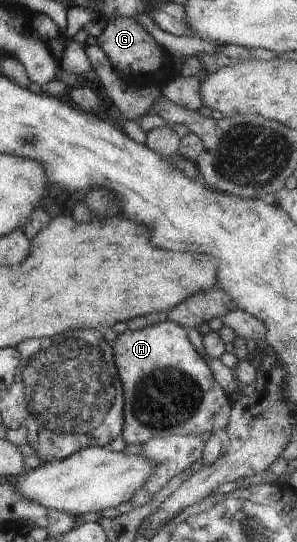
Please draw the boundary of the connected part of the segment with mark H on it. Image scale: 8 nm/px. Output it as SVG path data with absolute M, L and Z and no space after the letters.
M167 319L142 329L126 330L112 344L114 362L124 390L124 426L122 437L127 444L142 445L153 438L170 435L201 435L206 437L229 423L232 398L216 382L207 360L190 343L187 328Z

